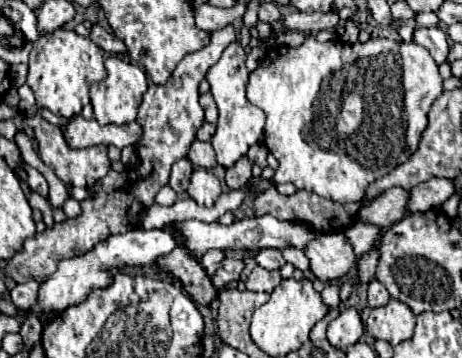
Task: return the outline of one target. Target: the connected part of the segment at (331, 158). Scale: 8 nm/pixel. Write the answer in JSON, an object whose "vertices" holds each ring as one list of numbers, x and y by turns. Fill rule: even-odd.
{"vertices":[[310,34,298,48,274,46,268,50,264,62,254,72,250,72,250,80,246,84,246,98,266,114,264,142,268,150,274,154,274,158,280,162,274,178,266,180,261,176,252,176,242,190,222,194,214,208,198,206,192,198,180,198,172,206,154,204,138,214,138,226,144,230,152,228,158,230,166,222,184,222,184,220,216,222,224,212,238,208,244,198,282,182,292,182,296,188,316,192,340,204,362,202,366,198,366,190,370,184,390,174,396,166,404,164,416,152,422,132,428,126,430,104,440,94,442,94,442,76,438,74,438,64,430,54,426,54,424,46,418,46,414,42,406,44,386,38,370,38,366,44,360,42,348,44,342,41,318,42,316,36],[392,78,396,78,398,82,396,86,390,86]]}

